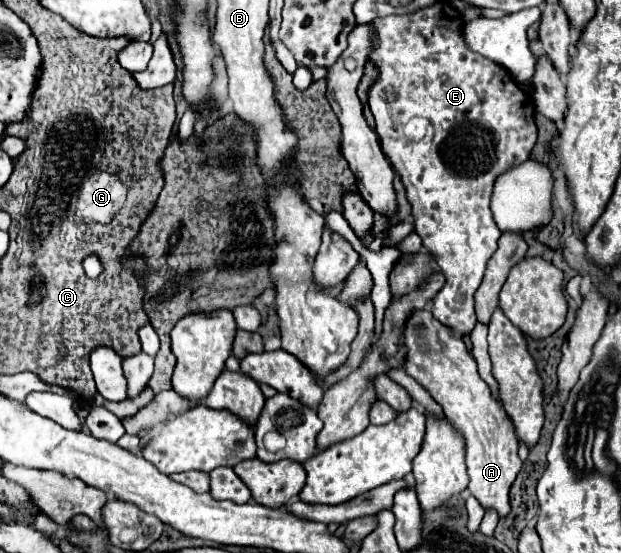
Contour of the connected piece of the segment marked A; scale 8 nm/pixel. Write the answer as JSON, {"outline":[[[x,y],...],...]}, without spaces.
{"outline":[[[414,311],[404,325],[406,359],[404,371],[414,377],[436,403],[442,405],[446,419],[464,437],[466,467],[470,475],[470,493],[484,509],[492,507],[500,517],[508,515],[508,491],[514,483],[522,461],[518,457],[518,439],[508,415],[490,395],[490,387],[482,381],[474,357],[468,353],[464,341],[446,325],[438,323],[430,311]]]}

